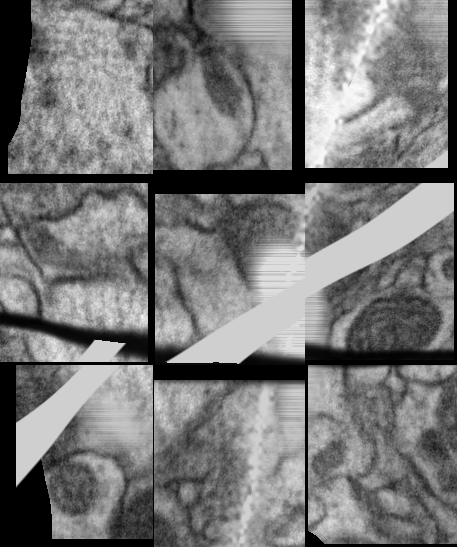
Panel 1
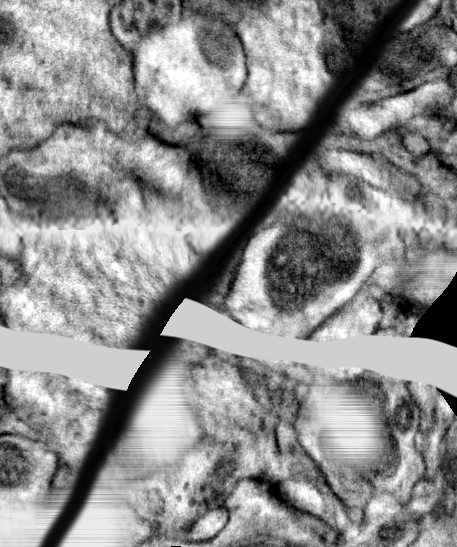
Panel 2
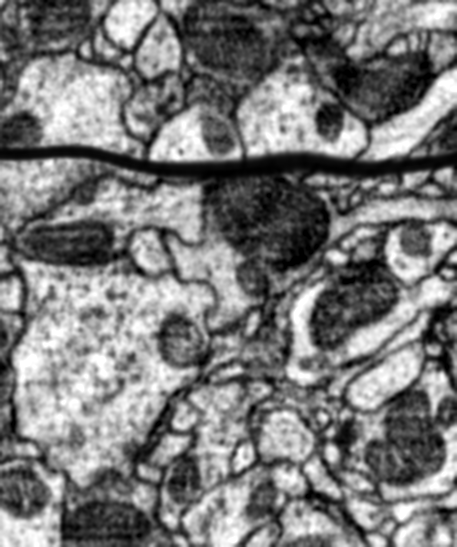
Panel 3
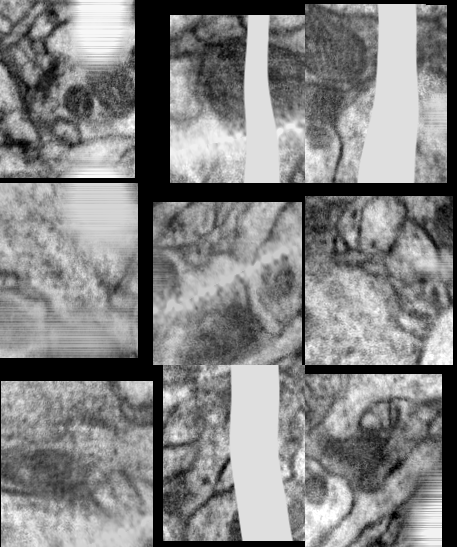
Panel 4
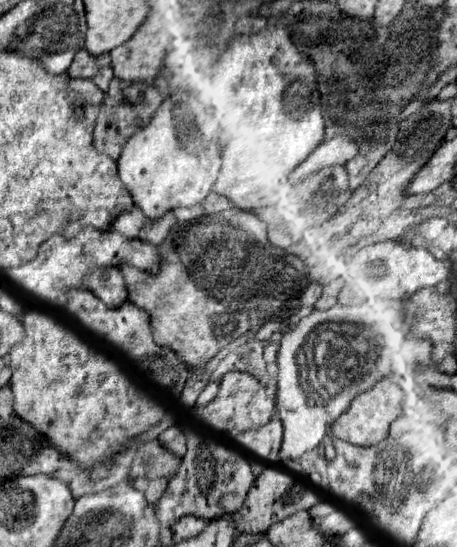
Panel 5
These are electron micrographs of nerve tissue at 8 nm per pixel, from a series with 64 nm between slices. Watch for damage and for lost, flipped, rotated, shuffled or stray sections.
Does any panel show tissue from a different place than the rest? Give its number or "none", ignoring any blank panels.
none

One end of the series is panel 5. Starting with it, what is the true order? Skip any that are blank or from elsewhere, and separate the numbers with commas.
5, 1, 2, 3, 4

